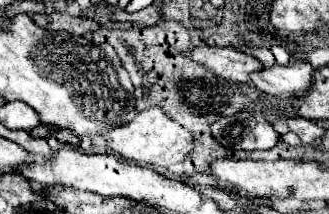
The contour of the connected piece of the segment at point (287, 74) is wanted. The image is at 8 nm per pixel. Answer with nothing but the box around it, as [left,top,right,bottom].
[251,62,313,98]

